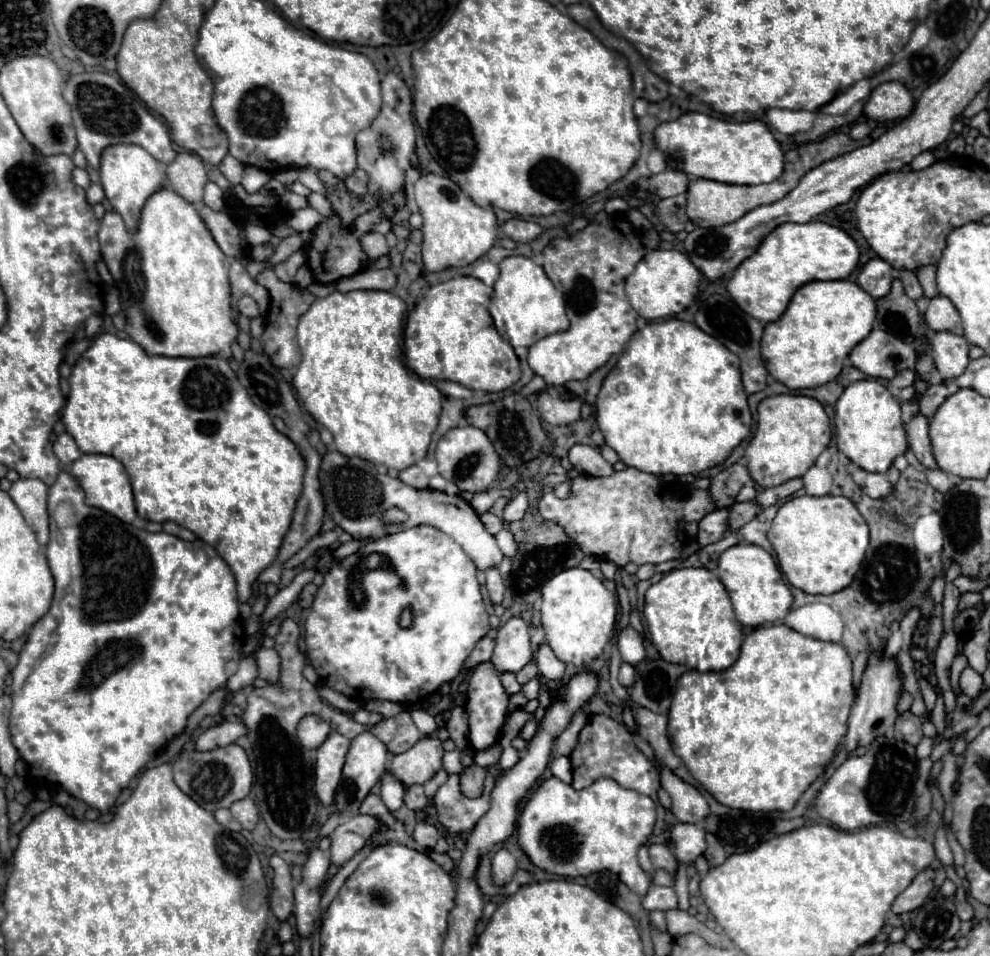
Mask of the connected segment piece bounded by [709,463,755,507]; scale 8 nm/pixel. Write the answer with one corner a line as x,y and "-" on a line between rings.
733,463
731,467
723,469
719,475
711,479
711,495
717,507
731,507
735,503
737,493
745,485
755,485
747,467
743,463

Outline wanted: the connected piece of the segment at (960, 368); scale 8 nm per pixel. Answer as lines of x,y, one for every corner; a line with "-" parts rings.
949,331
935,333
931,339
931,351
933,351
935,367
943,379
955,379
963,375
969,363
969,357
967,357
969,343
965,337
959,337

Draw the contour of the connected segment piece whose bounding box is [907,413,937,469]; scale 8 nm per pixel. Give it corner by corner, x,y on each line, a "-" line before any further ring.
917,413
911,423
907,425
907,439
909,439
909,447
915,453
915,457
927,467
933,469
937,467
933,453
931,453
931,443
929,443
929,435
927,435
927,425
929,419
923,417
923,413

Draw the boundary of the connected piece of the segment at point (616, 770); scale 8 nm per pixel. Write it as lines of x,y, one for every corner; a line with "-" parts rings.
599,713
599,715
593,715
587,721
587,725
579,733
579,743
573,749
573,753
569,755
569,759
571,759
571,765
573,765
573,783
571,783
573,789
585,789
585,787
593,785
597,779
611,777
621,787
649,795
653,801
657,801
657,791
661,787
657,769
637,749
631,733
607,715

